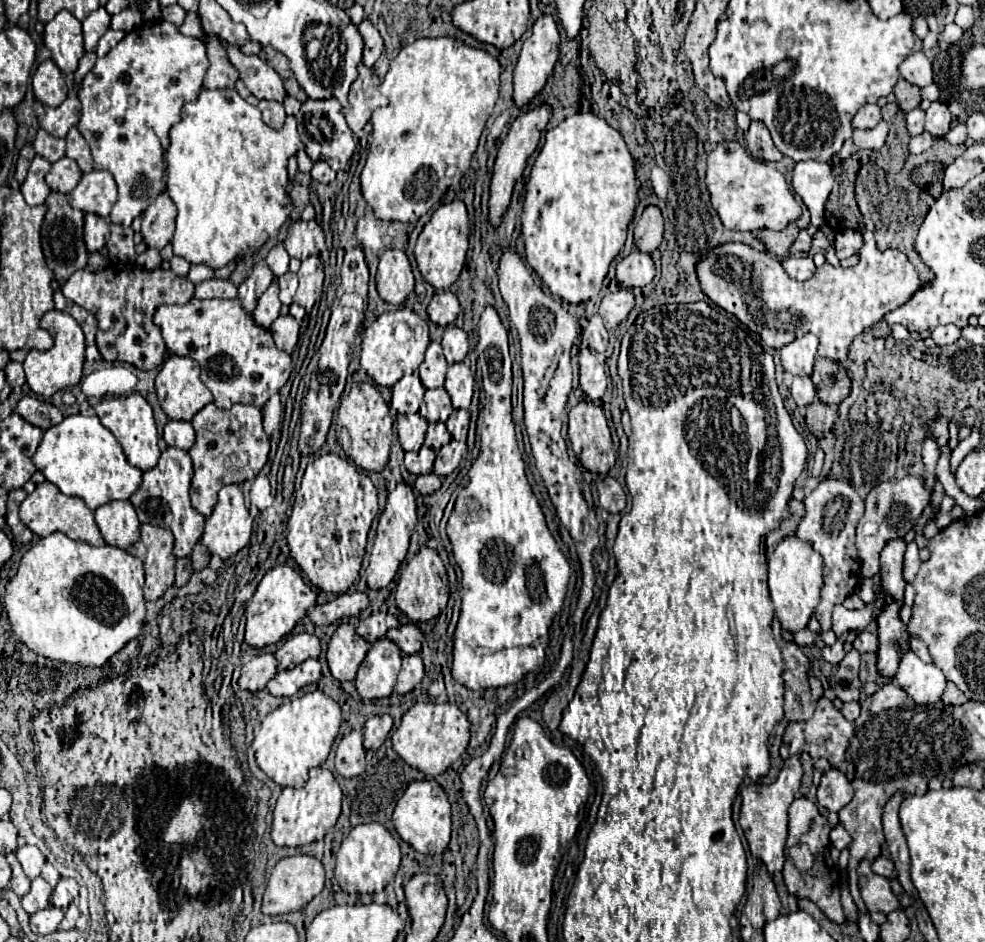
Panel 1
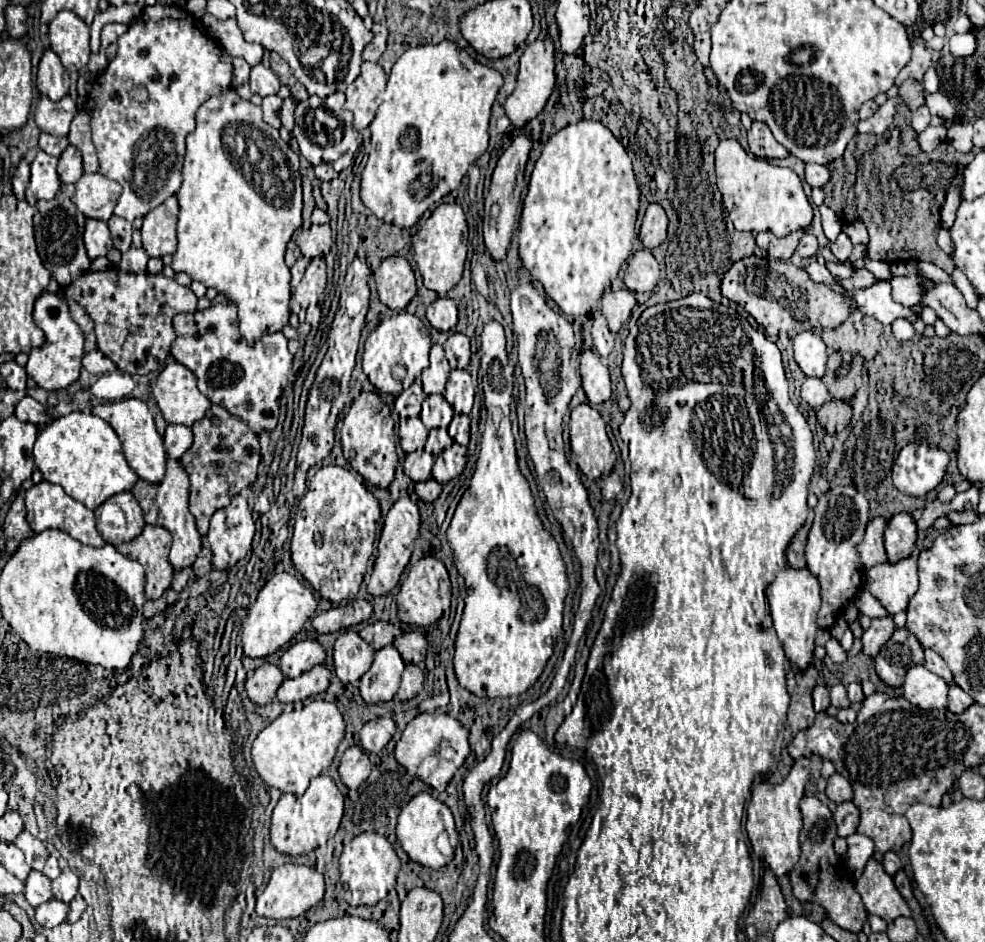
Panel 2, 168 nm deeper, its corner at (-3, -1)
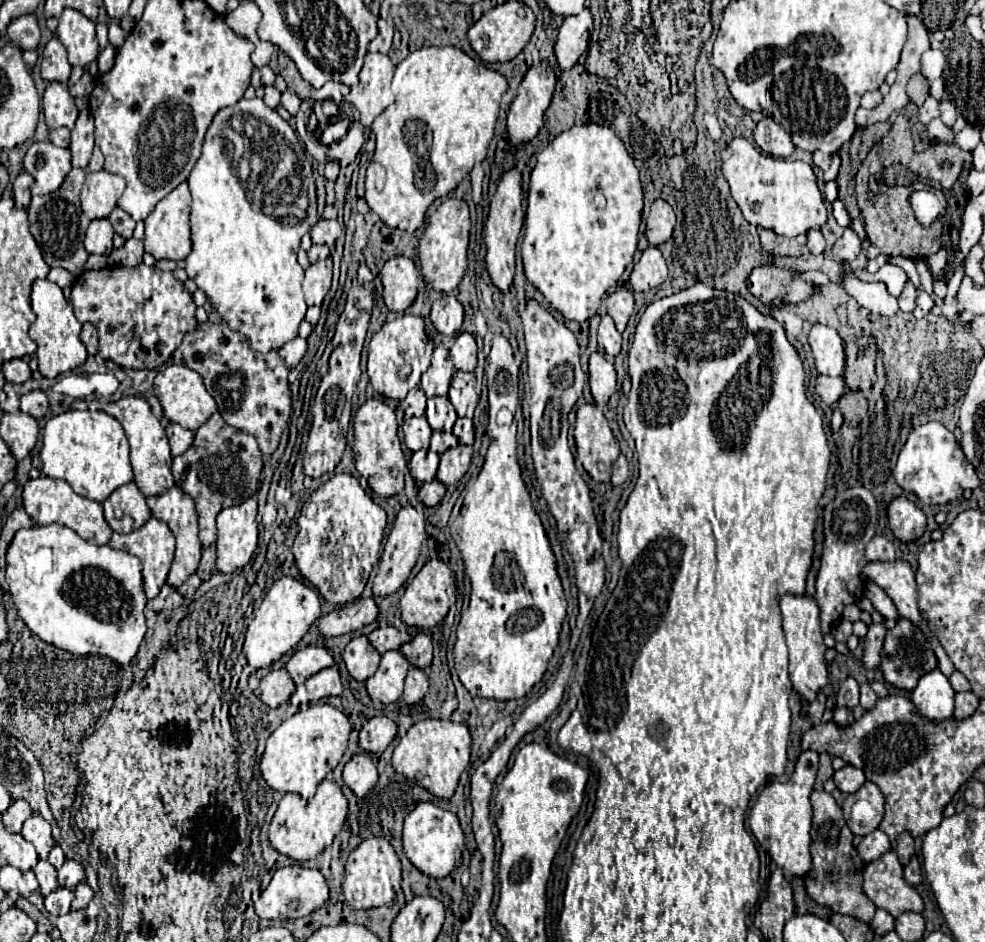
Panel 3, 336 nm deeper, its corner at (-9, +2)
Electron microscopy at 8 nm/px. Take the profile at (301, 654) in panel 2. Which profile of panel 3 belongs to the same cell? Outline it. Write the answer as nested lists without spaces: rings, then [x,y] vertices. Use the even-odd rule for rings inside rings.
[[[307,645],[305,649],[299,649],[291,655],[291,659],[287,661],[287,671],[293,677],[293,681],[299,685],[303,683],[309,675],[331,667],[333,665],[333,655],[319,645]]]

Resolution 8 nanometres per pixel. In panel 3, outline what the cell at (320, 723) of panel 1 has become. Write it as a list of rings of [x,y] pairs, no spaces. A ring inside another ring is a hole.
[[[319,703],[297,711],[293,717],[283,721],[267,739],[267,747],[259,765],[263,779],[279,793],[297,793],[303,799],[313,797],[325,775],[333,771],[341,761],[347,749],[349,733],[351,725],[347,717],[329,703]]]

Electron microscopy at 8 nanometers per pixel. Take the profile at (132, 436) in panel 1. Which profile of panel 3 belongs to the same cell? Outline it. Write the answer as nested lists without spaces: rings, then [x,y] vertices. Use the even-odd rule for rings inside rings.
[[[131,395],[131,397],[121,397],[117,401],[109,401],[109,403],[91,401],[91,403],[87,403],[87,407],[101,409],[101,411],[113,415],[123,425],[125,435],[131,445],[131,465],[133,465],[133,473],[135,473],[135,483],[143,495],[161,495],[169,487],[175,485],[171,472],[173,457],[169,453],[169,441],[165,435],[165,429],[161,427],[159,419],[151,413],[151,407],[145,399]]]

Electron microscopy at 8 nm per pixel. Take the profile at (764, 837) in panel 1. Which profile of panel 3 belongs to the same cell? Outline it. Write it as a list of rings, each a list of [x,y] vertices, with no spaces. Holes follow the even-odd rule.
[[[803,751],[797,759],[795,771],[789,783],[769,783],[757,797],[755,805],[749,811],[749,827],[757,839],[757,843],[771,855],[777,867],[783,869],[787,879],[805,875],[811,869],[809,855],[809,829],[811,829],[811,803],[809,795],[813,791],[813,783],[817,777],[817,753]]]

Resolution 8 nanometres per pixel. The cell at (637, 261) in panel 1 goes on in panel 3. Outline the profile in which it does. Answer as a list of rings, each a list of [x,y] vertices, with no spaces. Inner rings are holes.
[[[649,245],[643,251],[641,259],[635,263],[629,283],[635,291],[649,291],[653,287],[659,287],[665,279],[667,279],[667,261],[657,247]]]

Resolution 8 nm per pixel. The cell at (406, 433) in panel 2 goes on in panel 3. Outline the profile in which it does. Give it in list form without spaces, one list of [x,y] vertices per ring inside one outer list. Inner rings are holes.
[[[411,417],[405,419],[403,423],[403,435],[405,435],[405,445],[411,451],[427,449],[431,441],[431,427],[425,417]]]

